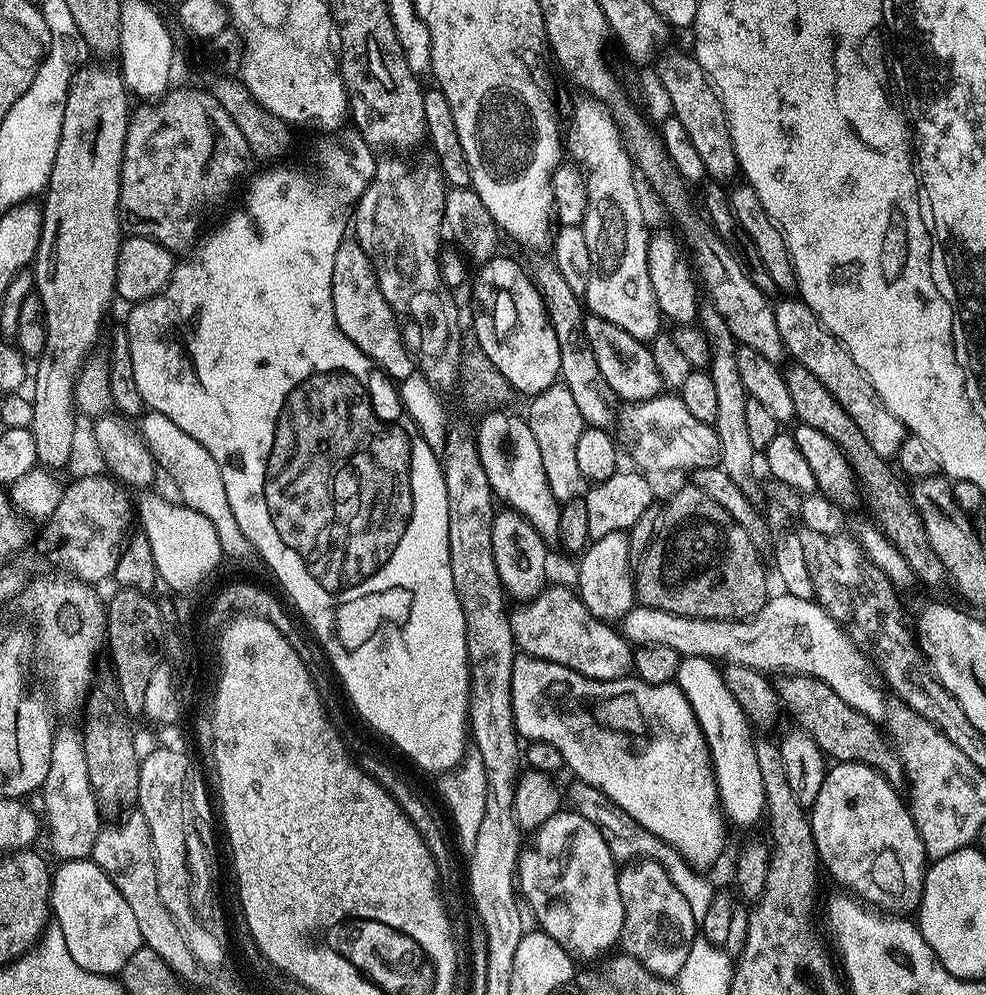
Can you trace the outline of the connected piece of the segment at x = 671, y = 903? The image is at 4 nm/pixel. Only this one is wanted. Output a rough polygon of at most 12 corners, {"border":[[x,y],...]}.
{"border":[[656,860],[618,872],[619,943],[679,977],[698,939],[682,890]]}

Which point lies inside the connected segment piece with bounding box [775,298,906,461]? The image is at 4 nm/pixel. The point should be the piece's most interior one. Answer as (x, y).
(803, 334)

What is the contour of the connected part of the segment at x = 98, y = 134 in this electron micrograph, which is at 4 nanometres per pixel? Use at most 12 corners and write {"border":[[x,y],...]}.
{"border":[[69,82],[34,261],[37,461],[66,467],[75,381],[114,300],[130,93]]}

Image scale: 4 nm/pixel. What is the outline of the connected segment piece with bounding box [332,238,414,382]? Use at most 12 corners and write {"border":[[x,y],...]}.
{"border":[[355,239],[334,254],[334,318],[396,382],[414,357]]}

